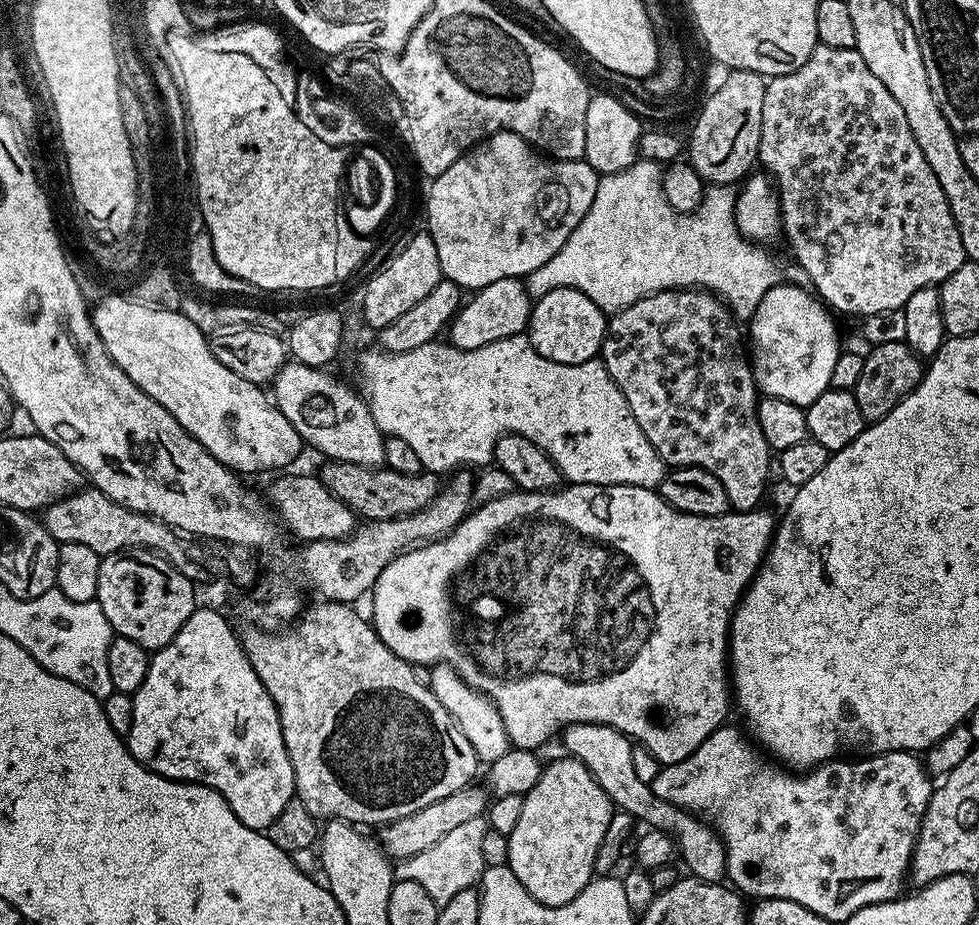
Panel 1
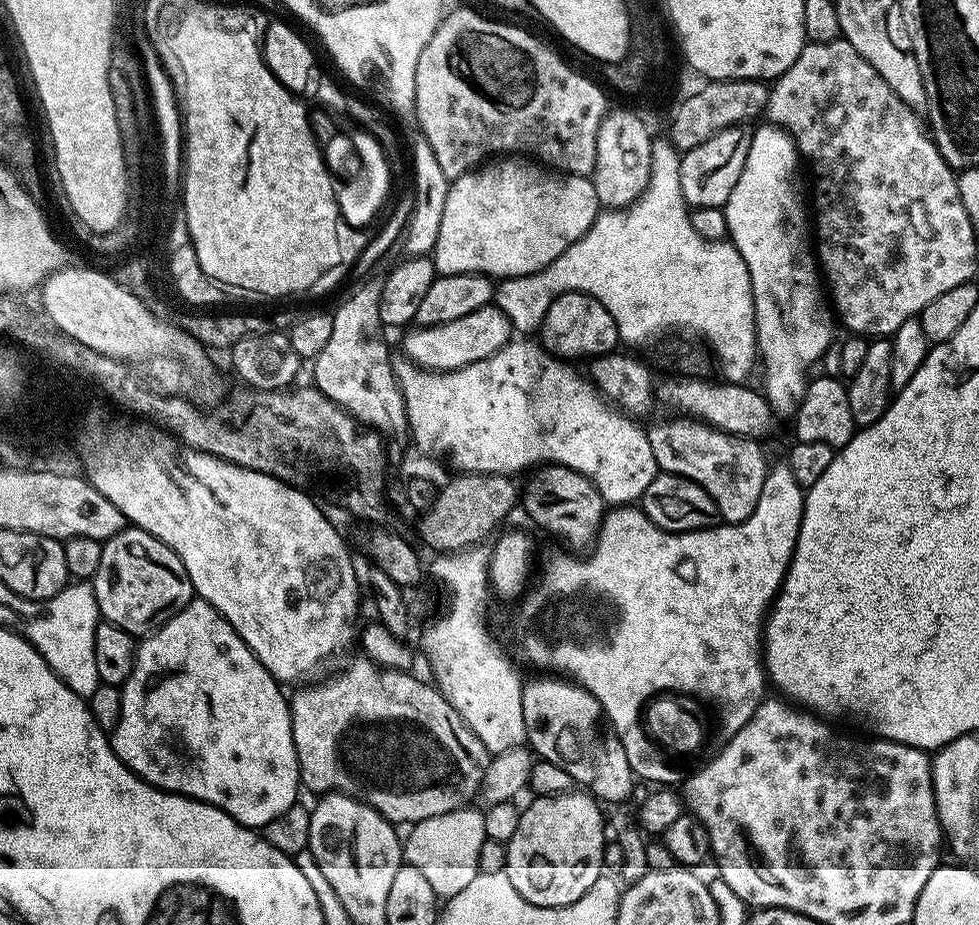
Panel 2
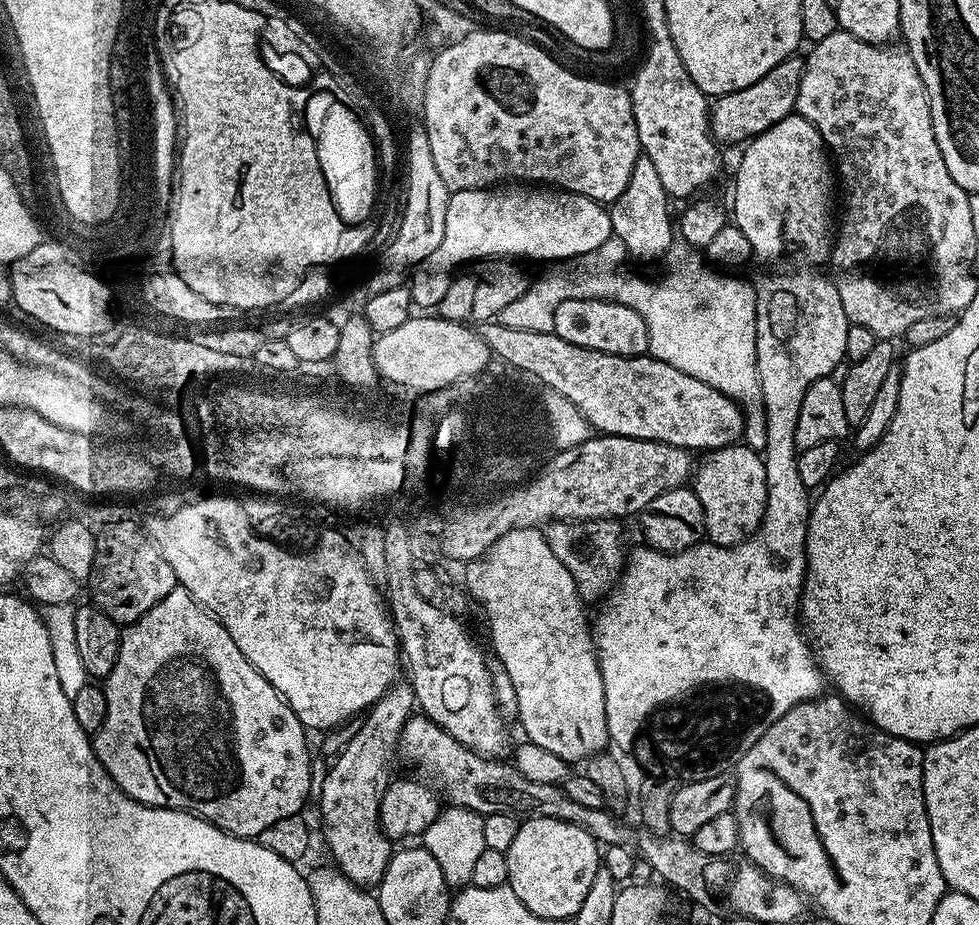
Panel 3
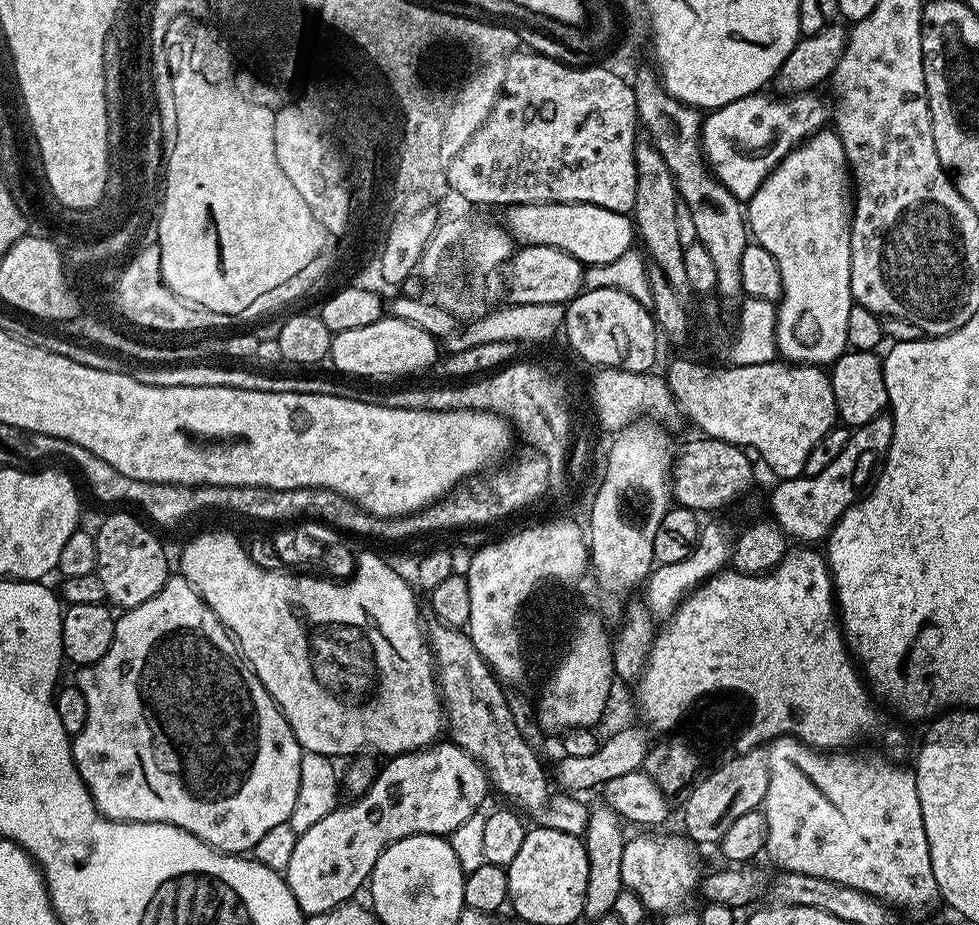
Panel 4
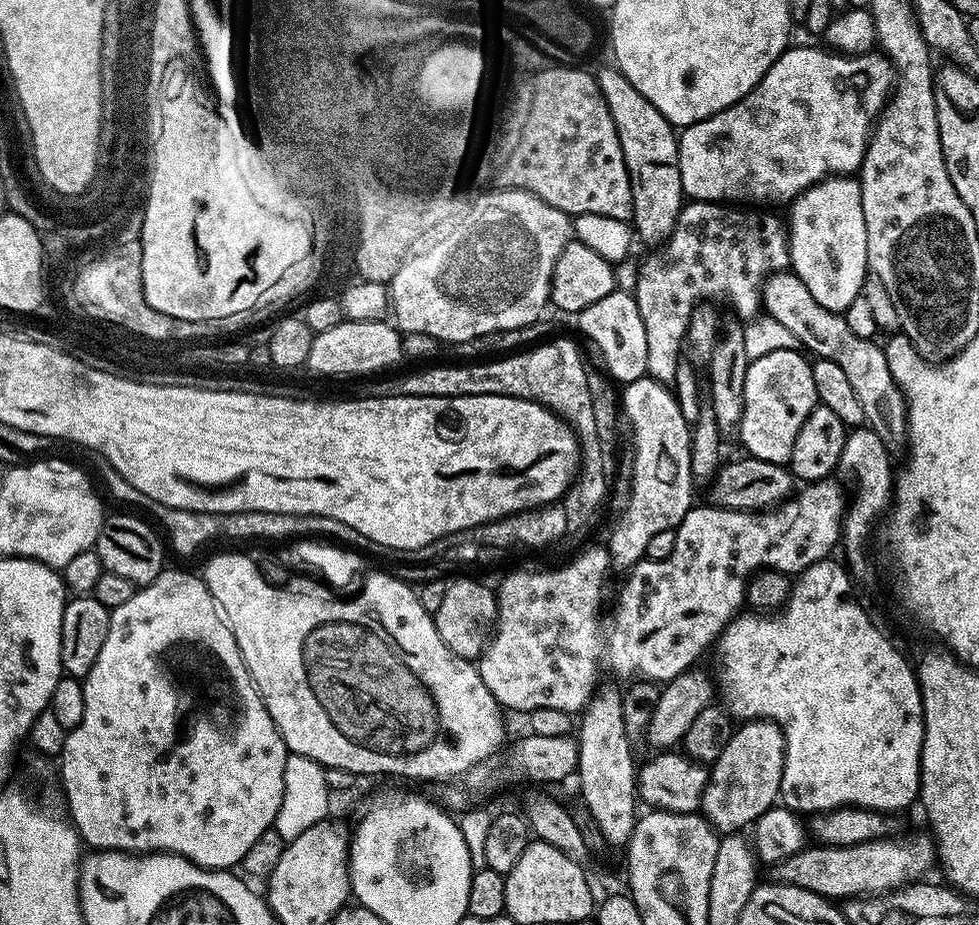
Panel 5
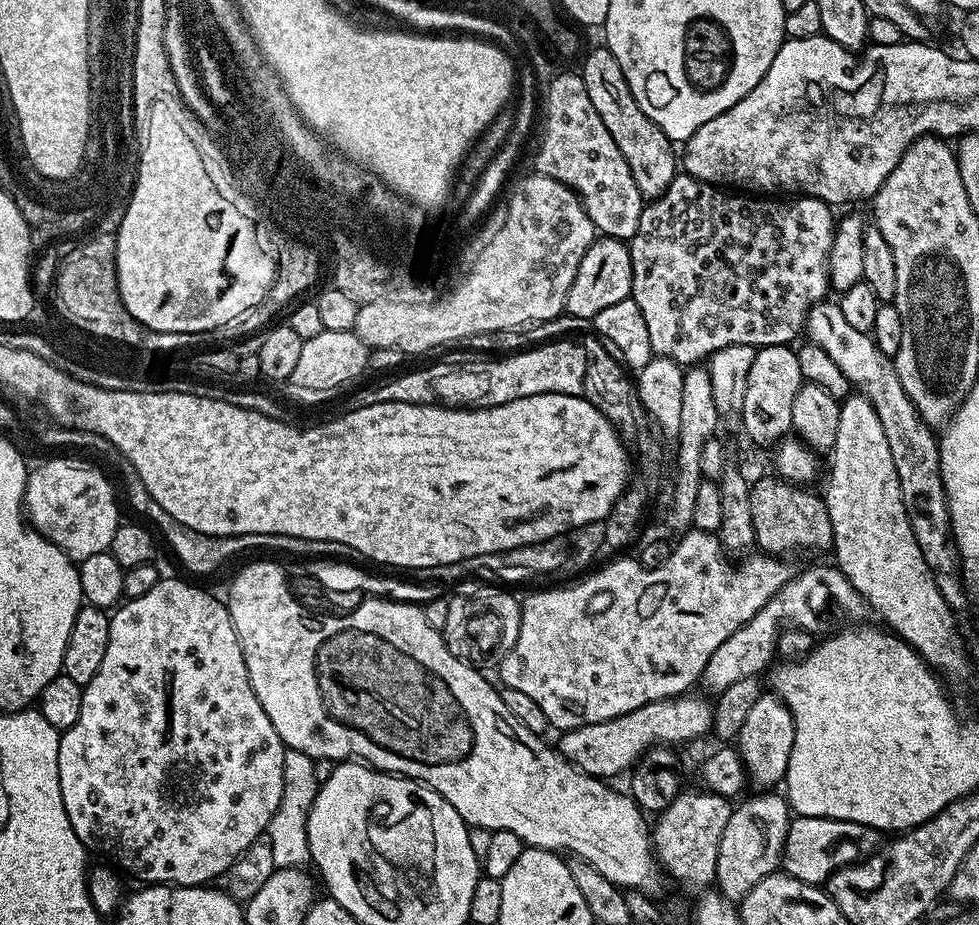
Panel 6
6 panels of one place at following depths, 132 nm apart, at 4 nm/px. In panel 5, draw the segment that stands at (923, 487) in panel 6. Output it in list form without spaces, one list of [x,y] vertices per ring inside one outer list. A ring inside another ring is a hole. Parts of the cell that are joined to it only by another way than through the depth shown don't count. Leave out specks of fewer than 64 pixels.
[[[791,270],[768,277],[764,283],[762,308],[767,315],[782,322],[782,326],[786,326],[786,330],[790,330],[790,334],[794,334],[813,357],[838,362],[838,366],[842,366],[850,386],[854,386],[854,394],[858,394],[858,402],[862,402],[864,424],[882,438],[889,453],[903,453],[908,443],[908,405],[904,402],[902,390],[894,382],[894,374],[890,374],[890,366],[886,366],[883,347],[879,343],[876,345],[875,339],[858,338],[858,334],[846,326],[841,313],[826,310],[826,306],[814,302],[814,294],[806,290],[804,283]]]

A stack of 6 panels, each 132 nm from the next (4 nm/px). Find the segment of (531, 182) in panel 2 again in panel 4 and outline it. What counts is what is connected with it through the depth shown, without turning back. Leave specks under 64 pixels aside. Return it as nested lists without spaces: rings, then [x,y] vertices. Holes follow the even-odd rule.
[[[513,204],[502,219],[513,241],[554,246],[570,254],[585,266],[609,264],[630,251],[634,244],[634,220],[631,215],[606,210],[593,204]]]

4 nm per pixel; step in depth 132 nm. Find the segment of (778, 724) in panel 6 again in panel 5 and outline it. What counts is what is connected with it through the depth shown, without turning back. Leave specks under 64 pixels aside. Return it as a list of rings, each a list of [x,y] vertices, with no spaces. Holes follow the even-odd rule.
[[[771,720],[741,723],[721,756],[711,765],[700,812],[717,833],[739,833],[755,824],[765,810],[777,803],[783,773],[784,735],[780,727]]]

